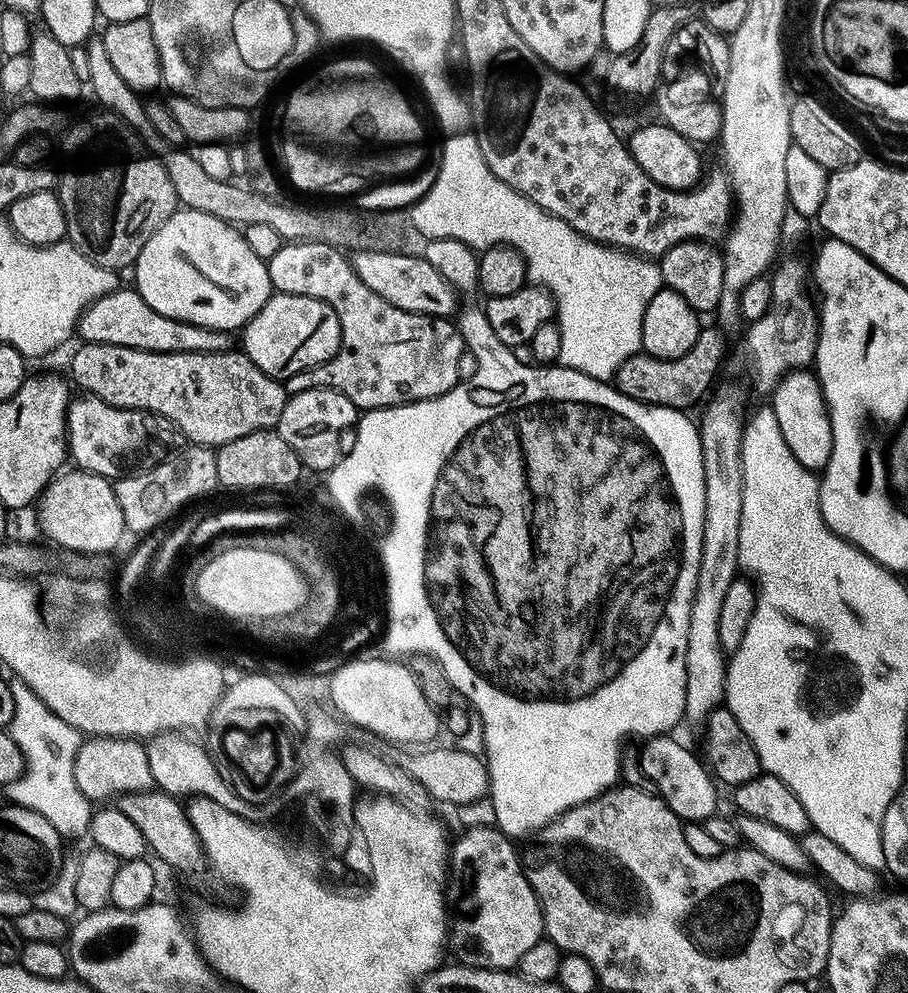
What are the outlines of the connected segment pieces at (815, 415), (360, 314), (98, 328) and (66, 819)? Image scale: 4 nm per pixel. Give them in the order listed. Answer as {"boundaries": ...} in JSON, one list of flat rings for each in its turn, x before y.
{"boundaries":[[[808,370,787,372,772,389,770,399,774,418,778,418,778,430,782,430,786,446,790,446,790,454,794,454,796,461,806,470,819,473,828,464,834,438,828,408,824,405,824,397,820,395,820,383,815,375]],[[284,242,281,243,280,249,266,263,270,274,270,282,276,292,285,292,291,296,318,298,336,311,340,323,340,348,336,351,335,356,330,357,324,364,319,364,317,368,308,368,305,372,299,372,297,376,292,376,289,380,283,381,285,392,291,394,302,390,310,390,311,388,333,388,342,394,346,394,346,398,350,398,350,402,357,410,371,410,373,408,397,408,399,404,413,404,419,400,433,400,442,394,446,394,452,387,460,383,458,358,465,354,466,349,462,334,455,323,443,316,423,316,406,310,398,310,398,306,390,306,390,302,386,302,386,298,378,298,378,294,374,294,374,290,370,290,370,286,366,286,366,282,362,282,358,278,358,274,352,269,351,259,341,249,331,248,329,244,317,244,315,242]],[[132,286,117,287,115,292,107,293,94,301,80,315,78,336,81,336,79,339,86,344,113,344,147,352,227,352,233,347,232,339,234,339,233,333,230,332,198,326,190,322,166,318,166,314,158,314,158,310,154,310,154,306,150,306,150,302,146,302]],[[13,683,11,690,13,718,10,723,10,734,22,750,26,767,23,776,19,776,13,784,7,785,7,799,13,804,20,804,23,808,42,814,42,818,46,818,46,822,50,822,50,826,58,830,61,838,68,839,69,836,70,839,76,840,79,836,87,837,92,827,94,804,93,801,87,800,82,790,78,790,78,782,74,782,74,758,82,743,81,733,77,732,74,726,62,722,62,718,58,718,58,714,51,712,46,702,42,702,42,698,38,698,38,694,34,694,34,690,30,690,26,685]]]}

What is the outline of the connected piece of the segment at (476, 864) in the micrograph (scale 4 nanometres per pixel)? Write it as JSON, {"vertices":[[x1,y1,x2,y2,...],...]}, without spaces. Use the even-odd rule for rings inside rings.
{"vertices":[[480,827,464,828,461,836,455,837,454,843,450,848,450,859,448,862,448,879,446,881,446,904,450,909,450,944,456,947,459,963,469,964,472,968,499,968,501,970,512,970,520,963,520,959,528,954,530,946,540,944,544,936,544,912,540,909,540,903,536,897,536,892,532,889,532,882,529,873,524,873,525,865,522,863,522,856,516,853,516,848,511,839,505,836,499,828]]}

